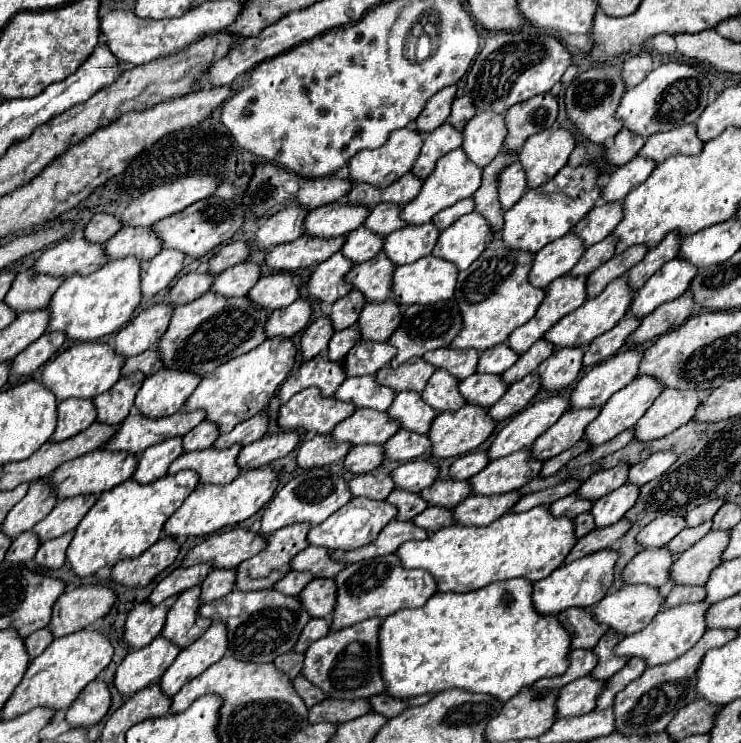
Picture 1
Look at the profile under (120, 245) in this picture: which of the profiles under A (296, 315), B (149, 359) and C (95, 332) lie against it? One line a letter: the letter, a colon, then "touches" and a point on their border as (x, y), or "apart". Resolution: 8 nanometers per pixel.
A: apart
B: apart
C: touches (125, 257)

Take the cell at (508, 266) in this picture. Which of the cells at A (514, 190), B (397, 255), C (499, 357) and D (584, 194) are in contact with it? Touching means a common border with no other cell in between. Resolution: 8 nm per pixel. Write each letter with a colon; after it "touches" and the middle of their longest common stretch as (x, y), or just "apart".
A: apart
B: apart
C: touches (492, 346)
D: touches (513, 249)

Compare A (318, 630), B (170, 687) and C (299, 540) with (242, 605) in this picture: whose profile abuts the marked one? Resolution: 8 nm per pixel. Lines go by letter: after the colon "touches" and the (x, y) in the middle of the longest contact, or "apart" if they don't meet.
A: touches (300, 633)
B: touches (226, 634)
C: touches (251, 591)

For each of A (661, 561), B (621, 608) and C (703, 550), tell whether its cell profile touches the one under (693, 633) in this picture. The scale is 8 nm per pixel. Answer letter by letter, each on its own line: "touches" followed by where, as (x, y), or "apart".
A: apart
B: touches (643, 627)
C: apart

